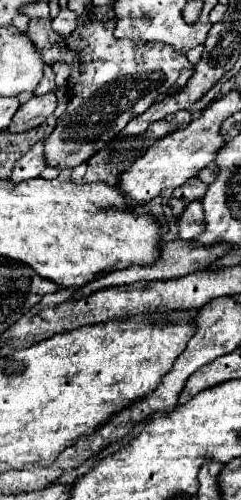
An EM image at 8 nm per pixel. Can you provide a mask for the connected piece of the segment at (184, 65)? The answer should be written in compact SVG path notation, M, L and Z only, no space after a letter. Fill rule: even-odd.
M82 17L78 19L78 29L70 37L60 37L58 33L52 31L50 19L30 19L30 29L26 31L26 35L34 41L44 61L46 63L64 61L72 67L70 83L68 83L72 91L72 99L66 107L66 113L58 117L54 131L44 139L44 161L48 167L60 167L64 171L64 169L74 169L76 165L88 161L114 135L118 135L128 125L130 119L144 113L154 101L164 99L168 93L172 95L180 91L192 77L192 65L182 53L178 53L166 43L144 43L144 41L130 41L130 39L120 41L113 35L115 24L116 18L92 23L88 17Z

